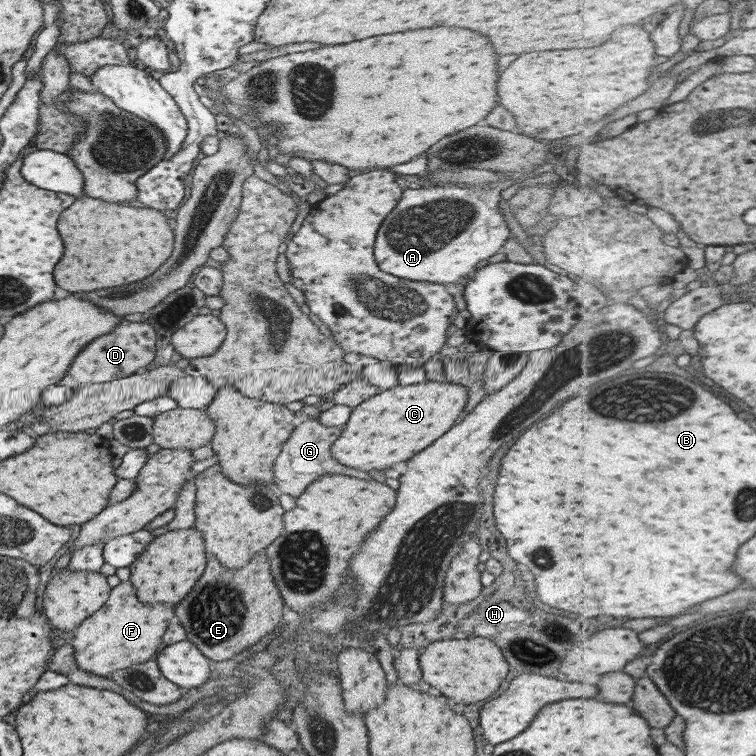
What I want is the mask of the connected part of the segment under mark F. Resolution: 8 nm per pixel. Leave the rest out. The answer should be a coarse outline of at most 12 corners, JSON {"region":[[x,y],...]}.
{"region":[[129,580],[73,632],[72,660],[109,679],[153,658],[174,610]]}

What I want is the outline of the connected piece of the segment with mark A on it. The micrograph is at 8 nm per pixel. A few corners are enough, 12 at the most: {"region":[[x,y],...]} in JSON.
{"region":[[509,184],[405,189],[381,272],[451,285],[493,256]]}

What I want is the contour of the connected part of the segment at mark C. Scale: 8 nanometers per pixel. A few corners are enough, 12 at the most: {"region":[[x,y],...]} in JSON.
{"region":[[422,381],[351,409],[331,456],[406,462],[458,421],[465,386]]}

